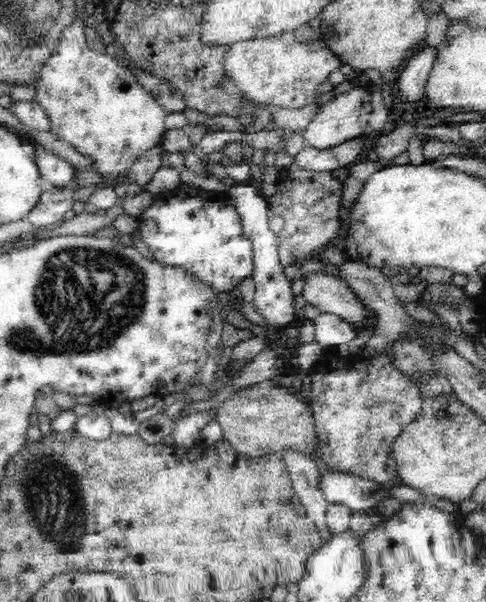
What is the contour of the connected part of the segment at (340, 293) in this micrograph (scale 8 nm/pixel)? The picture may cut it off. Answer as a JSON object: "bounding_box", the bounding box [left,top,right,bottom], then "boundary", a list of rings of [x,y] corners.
{"bounding_box":[301,271,377,332],"boundary":[[[321,271],[303,274],[302,278],[304,289],[301,294],[307,303],[322,312],[338,315],[361,332],[377,325],[377,314],[365,308],[361,299],[339,276]]]}

